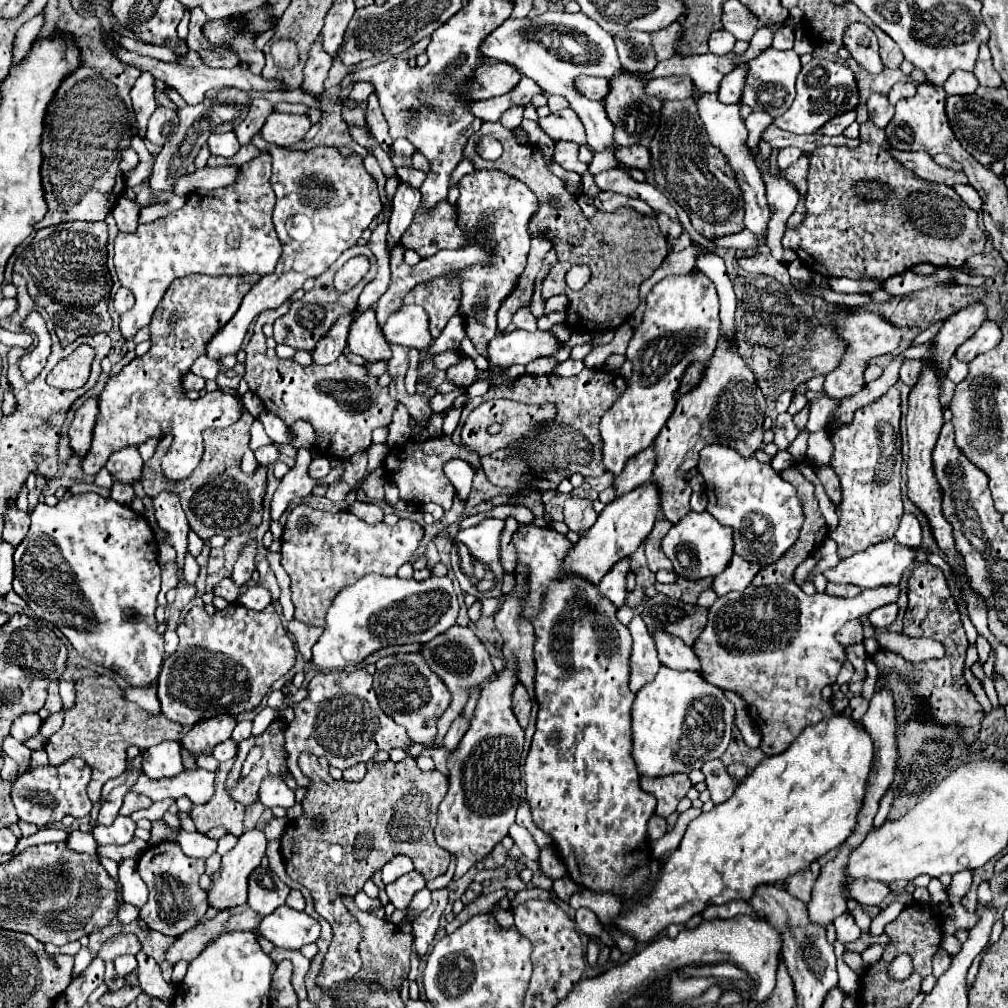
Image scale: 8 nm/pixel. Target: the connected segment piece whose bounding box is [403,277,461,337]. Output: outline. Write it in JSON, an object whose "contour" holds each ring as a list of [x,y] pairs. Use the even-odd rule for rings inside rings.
{"contour":[[[433,279],[427,283],[415,285],[403,299],[403,303],[415,303],[425,309],[429,315],[429,331],[433,337],[439,337],[445,329],[449,317],[457,313],[457,297],[461,297],[461,289],[453,285],[453,281]]]}

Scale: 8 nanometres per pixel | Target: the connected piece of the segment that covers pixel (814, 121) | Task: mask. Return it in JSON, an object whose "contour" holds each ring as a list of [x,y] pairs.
{"contour":[[[813,57],[807,65],[803,65],[797,77],[797,97],[788,111],[773,121],[773,125],[791,133],[815,133],[829,119],[839,115],[841,111],[853,111],[859,105],[859,89],[857,79],[849,65],[831,61],[827,57]]]}

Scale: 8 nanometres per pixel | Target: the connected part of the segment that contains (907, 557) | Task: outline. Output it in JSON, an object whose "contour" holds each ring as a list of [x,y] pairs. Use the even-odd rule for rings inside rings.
{"contour":[[[889,539],[881,545],[873,545],[869,549],[865,549],[865,553],[855,553],[853,557],[847,557],[847,559],[841,559],[835,567],[831,569],[825,569],[823,575],[829,583],[845,583],[845,585],[857,585],[861,589],[875,589],[875,587],[881,587],[881,585],[897,585],[903,571],[907,567],[911,567],[913,563],[913,551],[911,549],[905,549],[901,545],[897,545],[895,539]]]}

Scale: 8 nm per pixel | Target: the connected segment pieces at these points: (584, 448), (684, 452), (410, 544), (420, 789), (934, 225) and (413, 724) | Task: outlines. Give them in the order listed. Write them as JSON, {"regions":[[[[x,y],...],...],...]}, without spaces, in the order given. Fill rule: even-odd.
{"regions":[[[[583,369],[575,377],[559,377],[559,375],[523,375],[517,379],[513,389],[489,389],[481,397],[471,397],[463,407],[459,424],[452,435],[456,445],[461,444],[461,426],[467,415],[479,407],[487,399],[513,399],[521,403],[553,403],[557,407],[557,415],[551,423],[541,425],[533,435],[515,441],[511,447],[501,451],[493,451],[483,457],[483,471],[493,485],[511,487],[511,489],[527,489],[537,487],[541,491],[557,489],[563,479],[569,479],[573,473],[581,473],[585,477],[599,477],[605,473],[601,469],[601,435],[599,421],[605,411],[617,401],[617,397],[625,391],[625,379],[619,373],[593,371]]],[[[721,337],[715,355],[707,363],[701,385],[697,385],[697,389],[693,389],[689,395],[679,397],[673,417],[669,417],[665,429],[661,429],[653,441],[657,459],[651,481],[659,489],[661,511],[673,525],[691,511],[690,498],[693,491],[685,481],[685,473],[697,465],[699,451],[711,443],[723,443],[743,457],[751,457],[763,443],[765,407],[767,401],[757,387],[751,369],[737,353],[737,347],[729,345],[725,337]]],[[[299,503],[297,507],[291,509],[283,537],[281,537],[281,565],[287,571],[287,575],[291,577],[291,601],[295,605],[295,619],[299,619],[307,625],[323,627],[325,625],[325,609],[331,605],[331,601],[339,593],[339,589],[343,589],[345,585],[353,585],[353,581],[361,579],[367,573],[379,573],[385,577],[397,575],[397,569],[409,561],[413,551],[419,547],[421,539],[423,539],[423,527],[409,519],[399,519],[399,523],[393,527],[387,523],[369,525],[369,523],[357,519],[349,511],[325,513],[325,511],[311,509],[305,503]],[[301,515],[309,517],[309,521],[313,523],[313,527],[309,527],[303,533],[297,529],[297,521]]],[[[301,753],[299,757],[299,769],[303,775],[311,779],[311,787],[307,791],[307,797],[303,799],[303,817],[289,821],[289,825],[283,831],[281,837],[281,855],[287,867],[287,873],[293,881],[305,885],[311,891],[315,911],[327,919],[333,927],[333,941],[329,945],[329,951],[325,955],[321,971],[317,976],[317,983],[321,987],[331,987],[339,981],[352,979],[362,967],[359,957],[359,943],[363,937],[359,921],[347,911],[343,897],[351,895],[355,897],[365,881],[373,877],[375,871],[381,871],[383,865],[393,859],[395,855],[407,855],[415,871],[419,871],[425,879],[435,879],[443,875],[449,867],[449,853],[441,849],[435,843],[433,829],[437,821],[437,807],[439,801],[447,793],[447,777],[433,769],[433,771],[421,771],[415,765],[415,759],[407,757],[401,763],[385,761],[385,763],[371,763],[367,775],[359,783],[347,783],[347,781],[333,781],[329,775],[329,763],[321,757]]],[[[865,121],[860,124],[861,143],[851,149],[851,147],[835,147],[835,145],[827,145],[821,149],[815,149],[809,155],[809,171],[807,171],[807,197],[805,197],[805,205],[807,205],[807,219],[805,225],[801,225],[801,229],[787,229],[783,235],[783,247],[785,249],[793,249],[799,259],[803,261],[803,265],[807,265],[813,273],[819,273],[823,277],[849,277],[849,279],[861,279],[861,277],[875,277],[879,281],[889,279],[897,273],[909,271],[913,265],[917,263],[933,263],[937,267],[961,267],[967,257],[981,253],[985,249],[985,233],[979,229],[977,225],[977,213],[973,209],[967,207],[967,203],[963,203],[959,199],[959,195],[947,187],[947,185],[939,185],[939,183],[931,183],[925,179],[917,179],[909,169],[905,169],[897,159],[893,159],[891,155],[891,141],[885,133],[885,129],[879,129],[873,121]]],[[[399,653],[379,659],[373,689],[383,713],[395,723],[403,725],[407,729],[407,737],[413,743],[419,743],[427,749],[437,747],[437,719],[451,705],[451,693],[445,689],[445,683],[425,665],[425,661],[421,661],[419,653]]]]}

